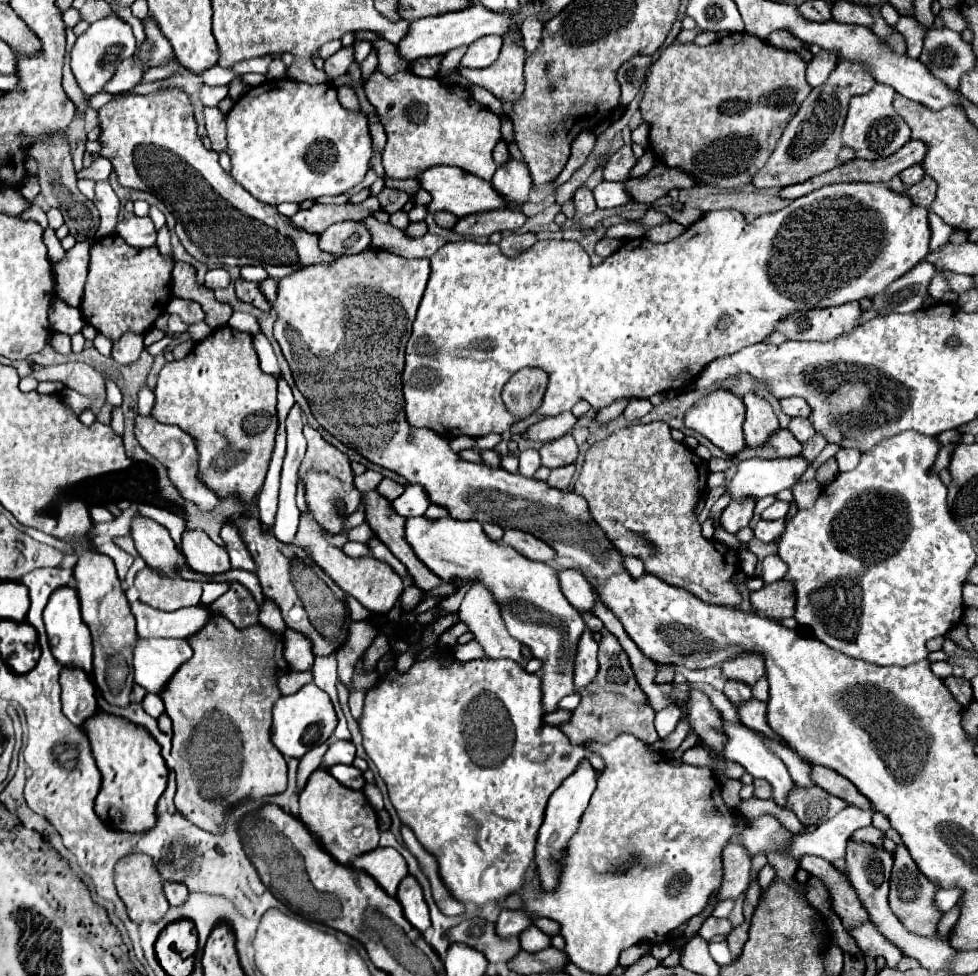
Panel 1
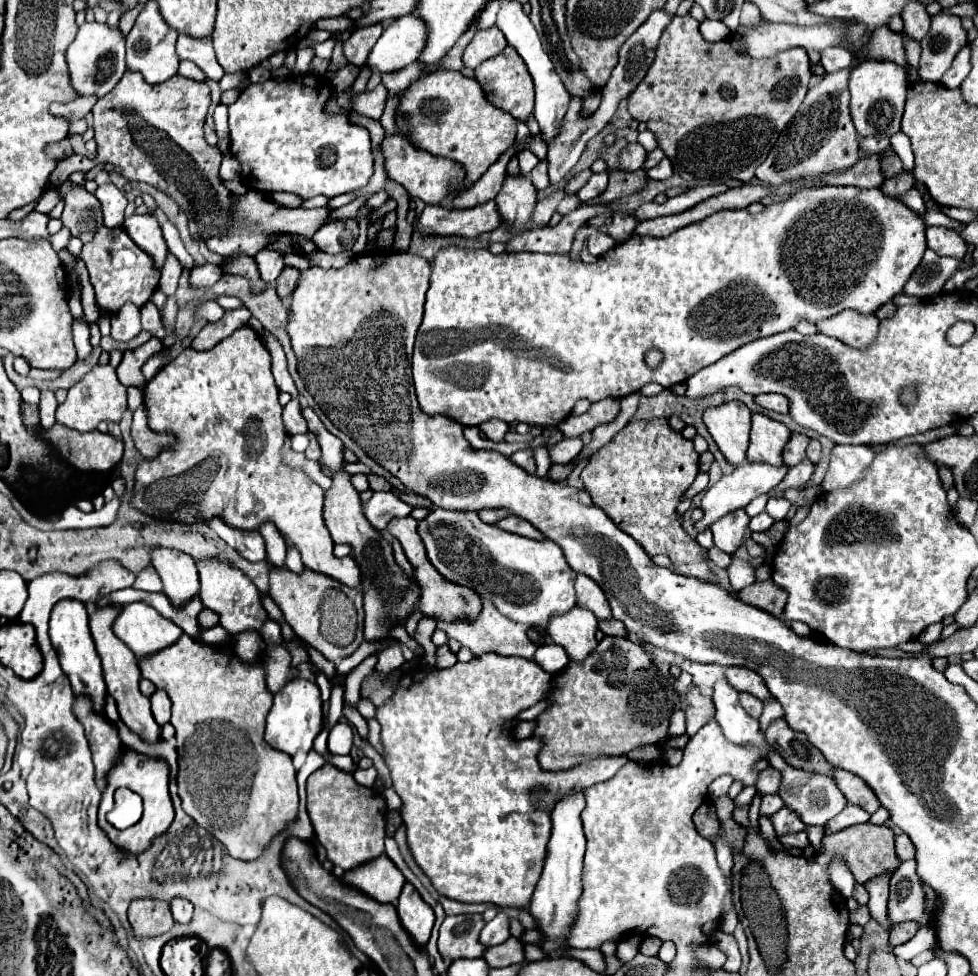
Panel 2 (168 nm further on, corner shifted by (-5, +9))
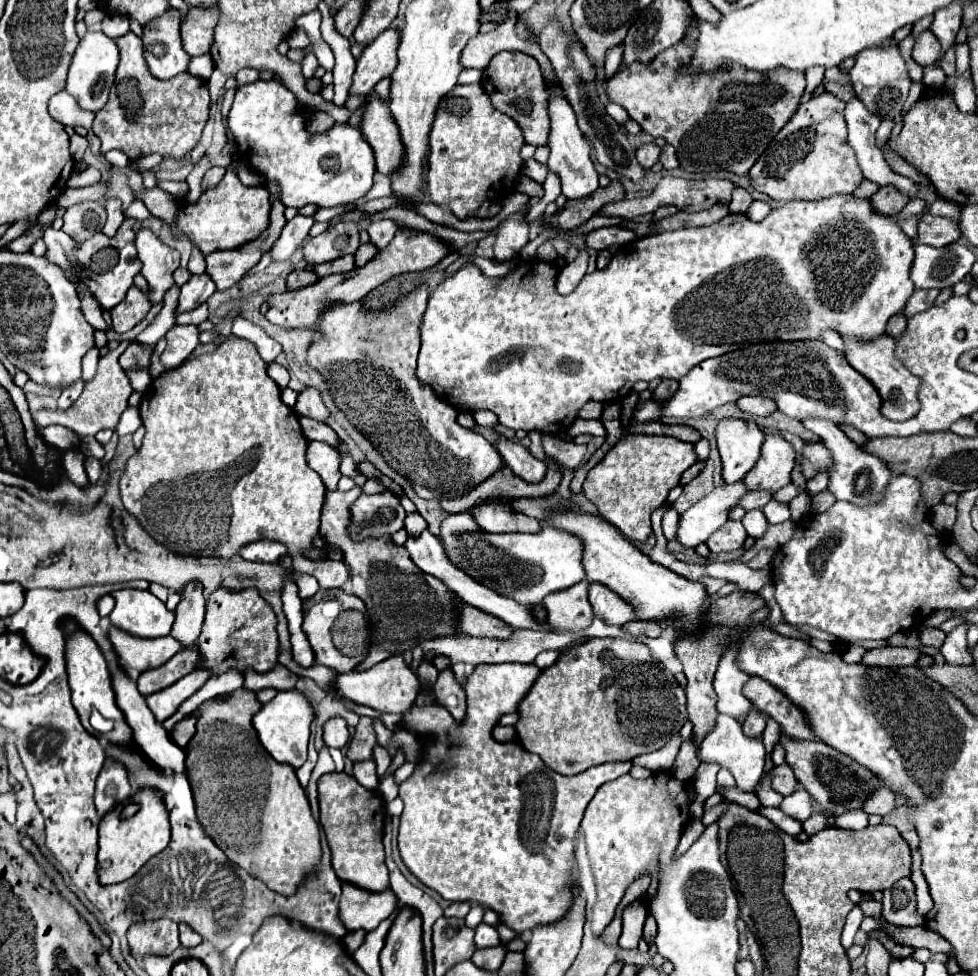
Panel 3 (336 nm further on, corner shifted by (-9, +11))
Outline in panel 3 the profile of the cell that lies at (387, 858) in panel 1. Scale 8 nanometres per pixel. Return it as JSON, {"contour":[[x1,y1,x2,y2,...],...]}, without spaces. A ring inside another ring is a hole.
{"contour":[[343,883,343,895,339,901,339,921,347,931,373,931,387,915,395,909,393,891,369,893,363,889,355,889,351,883]]}

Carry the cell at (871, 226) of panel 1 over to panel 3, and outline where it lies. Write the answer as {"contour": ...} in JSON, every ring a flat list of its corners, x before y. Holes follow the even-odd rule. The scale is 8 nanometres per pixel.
{"contour":[[833,195,829,199,821,199,821,201,789,201,777,209,773,209,761,223,753,223,749,217,745,215,733,215,729,213,727,217,723,217,721,221,713,223,713,225,707,225,707,227,689,227,689,229,679,229,679,231,663,231,663,233,655,233,655,235,649,235,649,237,641,237,629,245,623,245,619,249,619,253,609,261,609,265,601,271,593,271,589,275,585,275,581,279,581,283,575,287,575,291,571,291,569,295,557,295,555,293,555,277,557,277,557,269,555,265,547,263,547,261,537,261,537,259,531,259,531,261,525,261,521,263,515,271,511,271,509,275,501,277,501,279,487,279,477,265,465,265,463,269,459,269,453,277,445,277,445,281,429,295,427,308,425,311,425,317,423,317,423,325,421,325,421,351,419,351,419,361,417,361,417,375,421,381,425,381,429,387,433,387,433,391,443,399,447,401,449,405,453,407,461,407,465,411,469,409,489,409,497,415,499,423,509,427,509,429,525,429,525,431,543,431,547,433,547,429,533,429,533,427,549,427,549,435,557,435,557,433,563,433,571,427,571,423,577,419,577,413,579,409,587,403,587,401,619,401,623,397,627,397,631,393,631,387,637,383,637,381,651,381,651,379,681,379,683,375,689,373,691,367,695,367,697,363,705,361,705,359,711,359,711,357,719,357,727,351,731,351,731,345,747,345,747,343,771,343,771,341,807,341,807,339,819,339,823,331,827,329,833,329,837,331,843,339,853,339,853,341,873,341,881,335,885,335,885,327,887,327,887,321,901,313,907,299,911,297,911,293,915,291,915,285,911,283,911,277,909,277,909,271,911,271,911,263,913,263,913,241,899,229,895,217,887,217,887,215,879,215,871,209,871,203,869,201,861,201,861,199,855,199,853,195]]}

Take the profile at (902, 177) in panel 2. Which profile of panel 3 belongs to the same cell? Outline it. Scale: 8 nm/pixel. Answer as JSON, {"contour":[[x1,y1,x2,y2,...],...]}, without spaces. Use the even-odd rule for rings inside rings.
{"contour":[[881,187,873,197,871,197,871,207,875,213,881,215,897,215,905,205,909,203,909,197,899,193,895,187]]}

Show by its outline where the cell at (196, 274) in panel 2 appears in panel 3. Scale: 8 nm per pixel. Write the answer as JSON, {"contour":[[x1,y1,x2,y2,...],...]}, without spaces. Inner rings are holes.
{"contour":[[193,275,183,287,179,295,177,315,197,309,201,303,205,303,215,293,215,283,209,279,209,275]]}

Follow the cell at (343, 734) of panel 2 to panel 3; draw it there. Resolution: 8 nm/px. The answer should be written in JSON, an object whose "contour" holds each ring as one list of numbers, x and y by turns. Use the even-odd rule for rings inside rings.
{"contour":[[333,717,323,725,323,741,327,747,335,747,341,749,347,745,349,741,349,731,347,731,347,723,341,717]]}

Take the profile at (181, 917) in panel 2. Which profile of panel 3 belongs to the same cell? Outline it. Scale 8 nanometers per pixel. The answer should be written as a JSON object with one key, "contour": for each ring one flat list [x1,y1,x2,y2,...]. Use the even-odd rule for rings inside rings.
{"contour":[[185,923,179,925,179,939,181,939,181,945,183,945,183,947,197,947,197,945,203,941,191,927,187,929]]}

